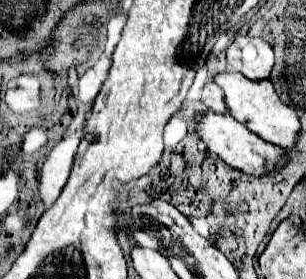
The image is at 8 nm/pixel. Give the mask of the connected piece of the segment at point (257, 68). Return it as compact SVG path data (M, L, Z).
M238 36L226 54L228 68L244 74L250 80L264 80L274 66L274 52L262 38Z

